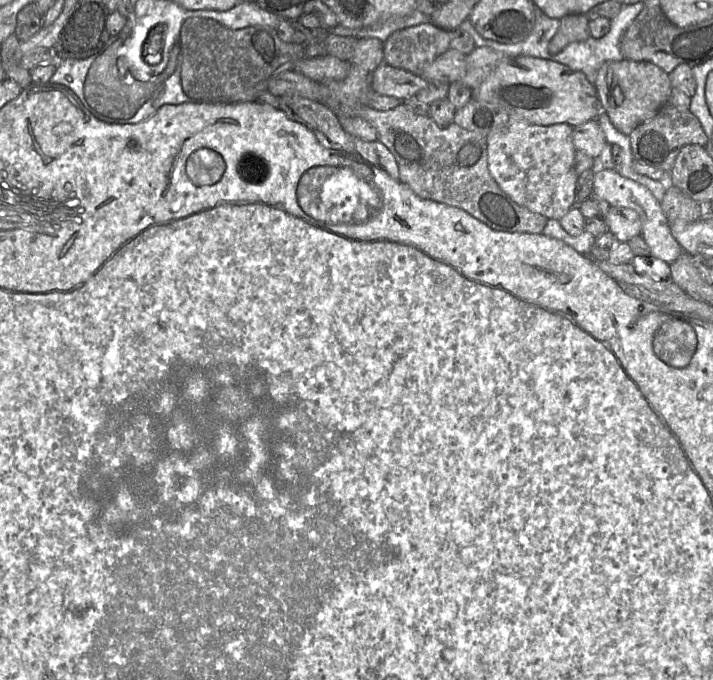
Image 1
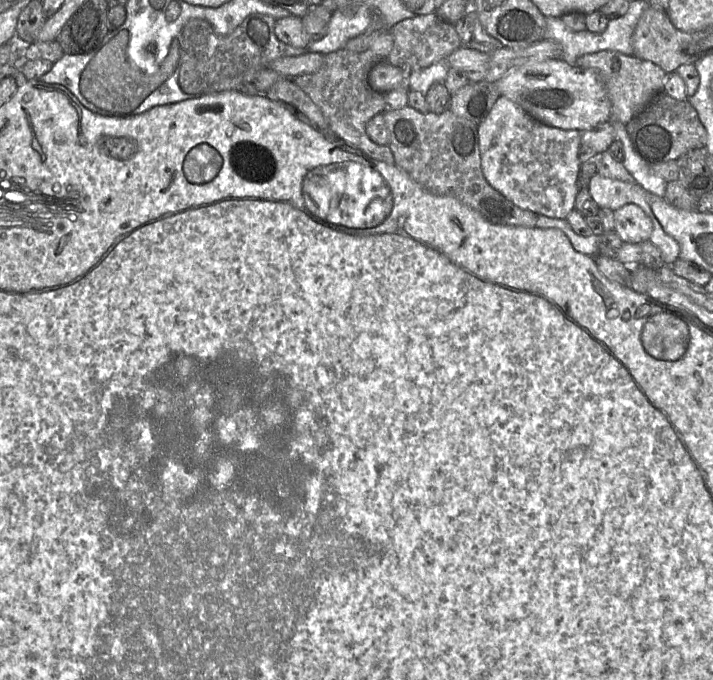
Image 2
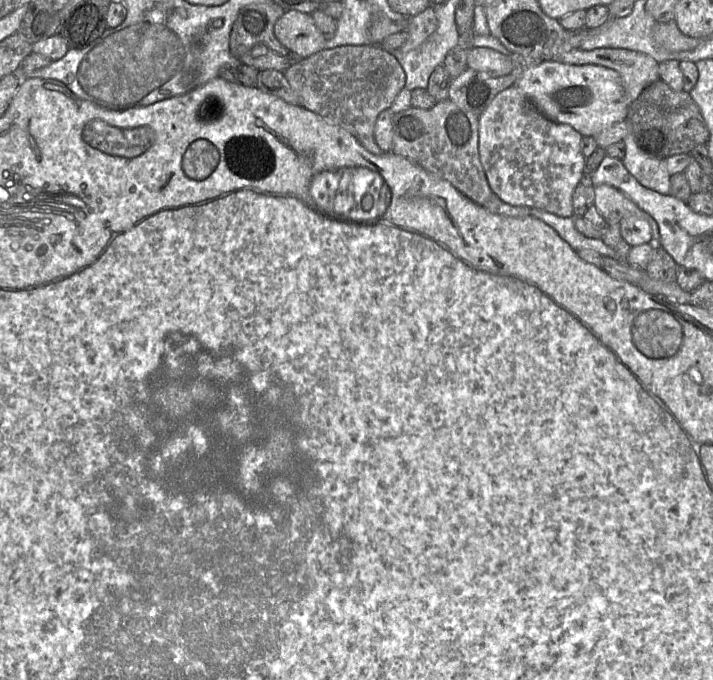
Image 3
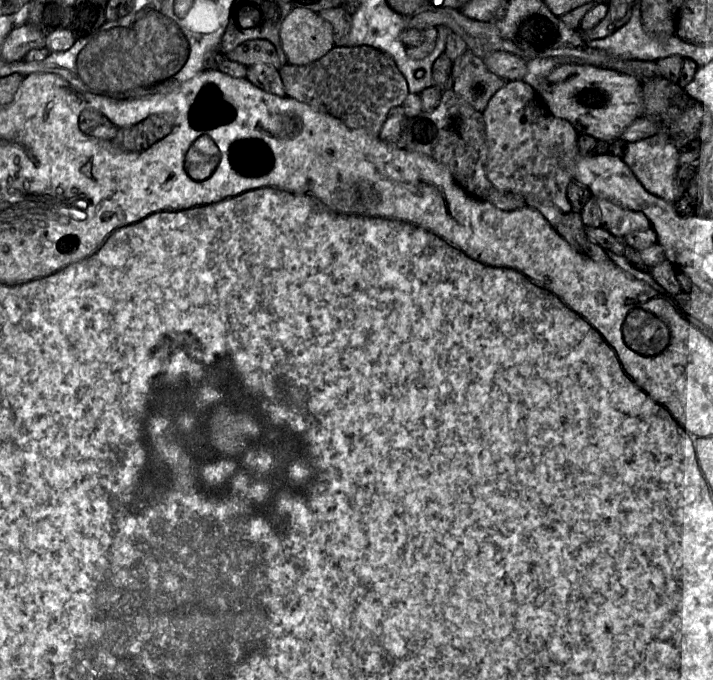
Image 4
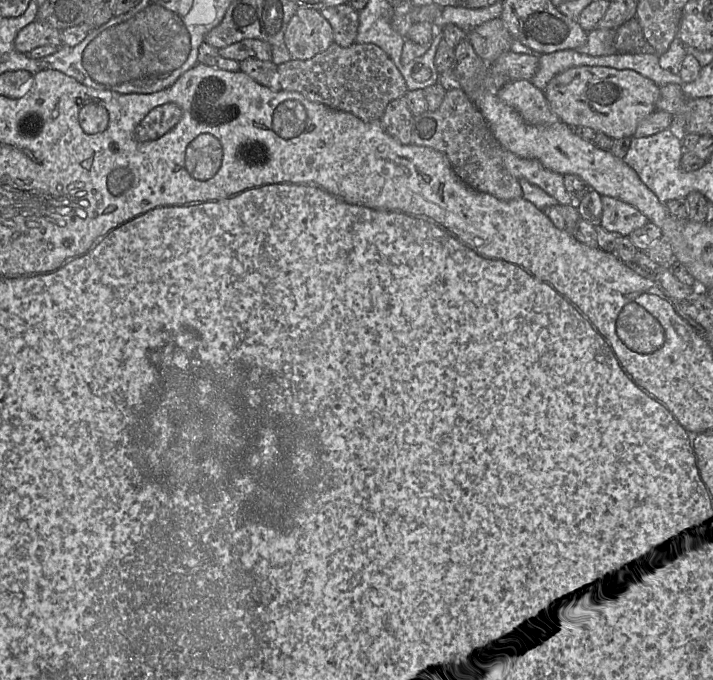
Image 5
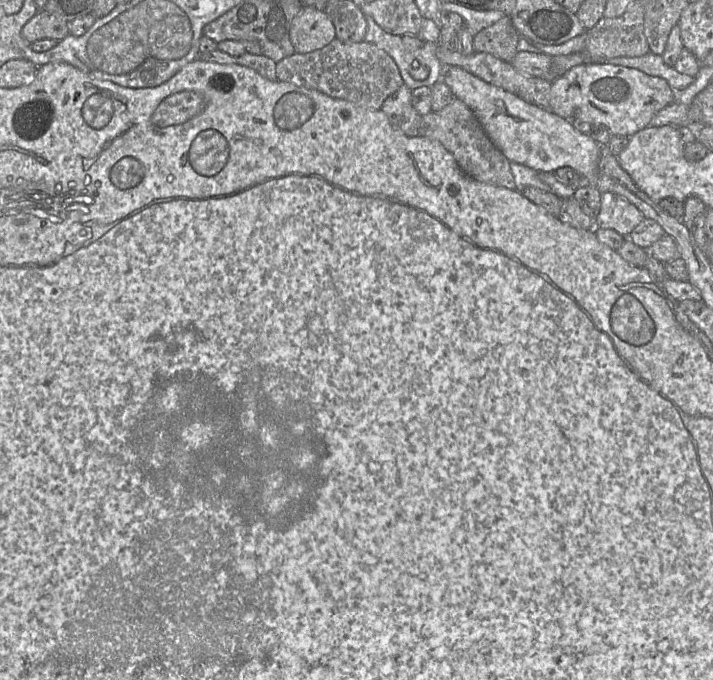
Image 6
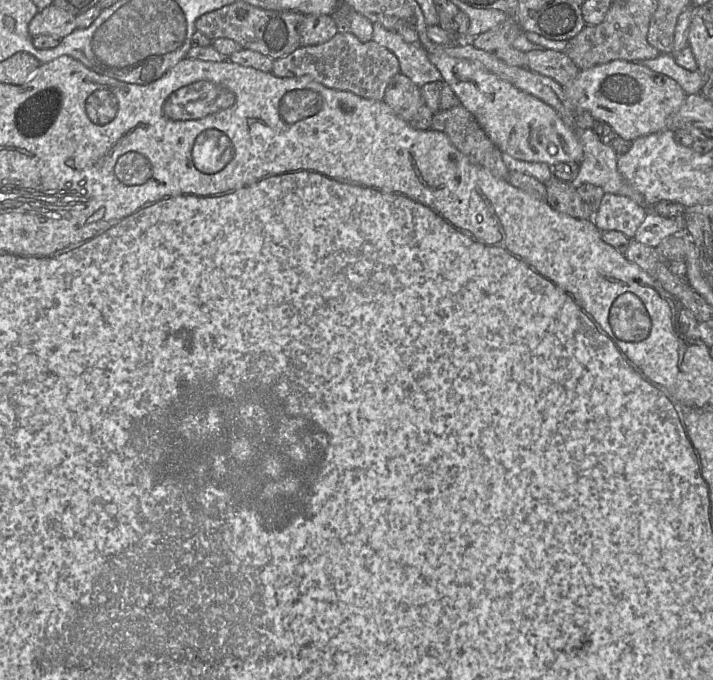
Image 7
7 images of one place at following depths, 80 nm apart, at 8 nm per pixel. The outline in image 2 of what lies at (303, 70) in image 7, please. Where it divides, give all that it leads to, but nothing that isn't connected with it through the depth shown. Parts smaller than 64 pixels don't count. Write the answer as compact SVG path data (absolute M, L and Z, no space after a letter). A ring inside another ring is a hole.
M339 49L324 56L324 63L318 71L297 76L293 81L320 108L340 141L371 159L394 165L395 157L389 146L376 144L366 132L367 123L385 111L386 94L375 91L369 83L370 72L380 61L386 60L380 59L371 50L353 52Z

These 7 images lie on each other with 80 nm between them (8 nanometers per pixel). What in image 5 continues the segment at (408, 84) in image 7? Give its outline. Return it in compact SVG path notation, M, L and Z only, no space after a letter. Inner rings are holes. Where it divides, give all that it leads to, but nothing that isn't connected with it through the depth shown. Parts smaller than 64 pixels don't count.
M405 94L387 105L380 122L386 133L399 143L408 145L411 144L413 119Z

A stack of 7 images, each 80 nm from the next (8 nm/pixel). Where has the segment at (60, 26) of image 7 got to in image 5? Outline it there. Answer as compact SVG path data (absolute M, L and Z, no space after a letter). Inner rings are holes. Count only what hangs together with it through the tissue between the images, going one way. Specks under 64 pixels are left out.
M35 20L22 28L15 40L15 49L24 54L40 46L61 46L61 31L53 26Z

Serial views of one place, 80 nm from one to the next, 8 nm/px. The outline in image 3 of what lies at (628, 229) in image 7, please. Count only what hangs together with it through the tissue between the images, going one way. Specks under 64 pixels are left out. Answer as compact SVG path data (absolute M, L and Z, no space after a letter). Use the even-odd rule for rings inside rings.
M601 184L594 186L594 193L594 204L608 224L620 224L621 220L628 217L643 218L651 226L653 243L655 246L659 246L659 227L650 214L640 209L621 191L610 185Z

